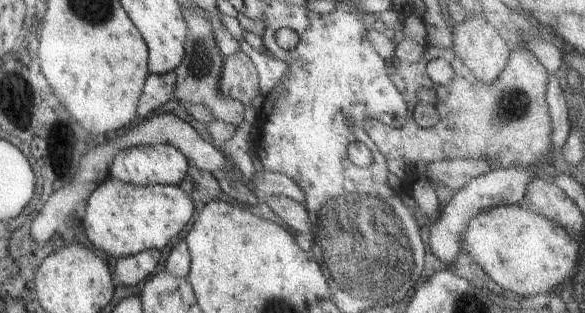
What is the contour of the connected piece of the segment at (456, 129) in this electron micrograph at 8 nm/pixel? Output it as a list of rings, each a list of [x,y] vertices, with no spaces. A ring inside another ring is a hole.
[[[425,41],[421,47],[423,48],[421,56],[414,63],[401,62],[394,54],[384,60],[386,75],[397,92],[401,93],[406,104],[407,112],[403,125],[400,128],[391,128],[371,118],[359,122],[366,135],[386,159],[398,159],[408,165],[410,162],[430,163],[439,159],[485,158],[490,161],[488,170],[492,171],[507,167],[526,167],[550,156],[552,148],[551,125],[546,105],[546,82],[549,72],[527,49],[511,50],[504,67],[495,80],[491,84],[485,84],[478,82],[470,74],[468,68],[458,60],[457,55],[454,55],[450,46],[437,48]],[[431,57],[439,57],[448,62],[453,70],[449,84],[442,86],[429,80],[427,73],[425,73],[425,64],[429,62]],[[422,88],[430,88],[435,94],[433,106],[437,110],[438,120],[430,128],[419,127],[412,117],[413,108],[417,104],[417,93]]]

